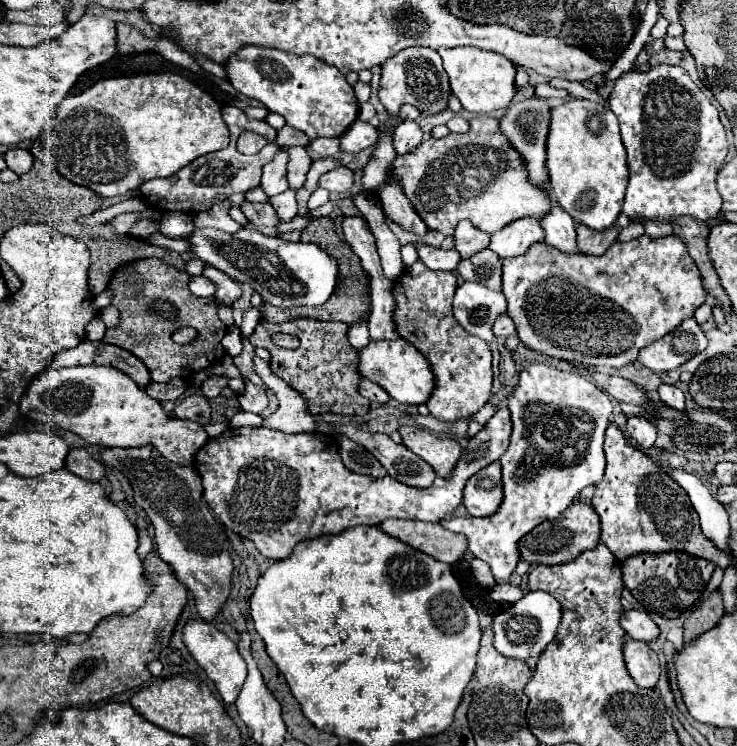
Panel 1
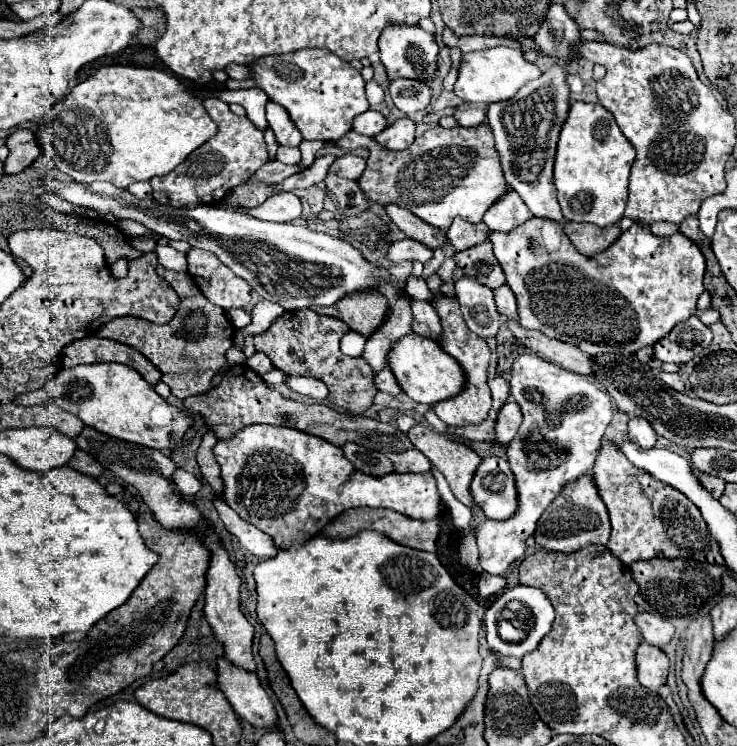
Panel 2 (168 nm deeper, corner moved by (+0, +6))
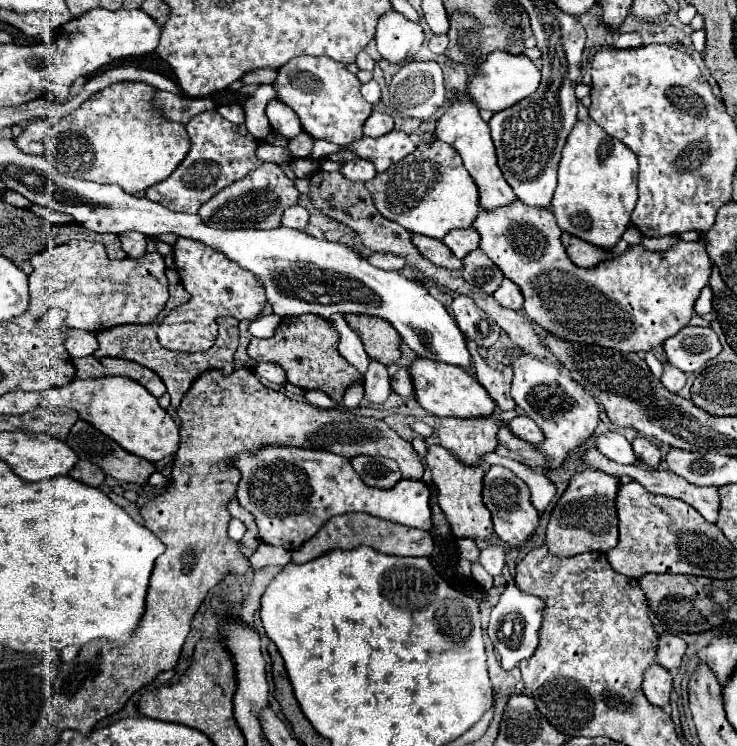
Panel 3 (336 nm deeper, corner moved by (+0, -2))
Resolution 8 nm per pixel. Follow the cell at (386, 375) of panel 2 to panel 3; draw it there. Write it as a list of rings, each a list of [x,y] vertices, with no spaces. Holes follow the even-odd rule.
[[[400,368],[394,376],[392,376],[392,380],[390,380],[390,386],[392,386],[392,392],[396,392],[398,396],[402,396],[402,398],[408,398],[410,394],[412,394],[412,380],[410,380],[410,374],[408,374],[408,370],[406,368]]]

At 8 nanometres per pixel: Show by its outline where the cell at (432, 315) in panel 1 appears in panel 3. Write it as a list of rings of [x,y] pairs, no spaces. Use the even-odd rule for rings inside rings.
[[[442,418],[438,440],[452,450],[464,464],[478,464],[478,458],[496,448],[496,418]]]

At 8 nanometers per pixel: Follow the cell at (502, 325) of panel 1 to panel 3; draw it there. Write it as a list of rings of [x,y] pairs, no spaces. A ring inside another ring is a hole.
[[[504,278],[504,280],[502,280],[500,288],[498,288],[492,296],[494,296],[494,300],[496,300],[496,302],[504,304],[506,308],[512,308],[512,310],[516,310],[516,312],[520,312],[520,310],[522,310],[522,302],[524,302],[522,292],[520,292],[520,290],[514,286],[514,282],[510,282],[508,278]]]

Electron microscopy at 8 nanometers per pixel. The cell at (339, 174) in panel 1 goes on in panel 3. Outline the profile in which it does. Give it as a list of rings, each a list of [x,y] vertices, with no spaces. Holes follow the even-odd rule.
[[[350,160],[350,162],[342,164],[340,174],[344,174],[344,178],[348,178],[348,180],[366,182],[366,180],[374,178],[376,170],[374,170],[374,164],[368,160]]]

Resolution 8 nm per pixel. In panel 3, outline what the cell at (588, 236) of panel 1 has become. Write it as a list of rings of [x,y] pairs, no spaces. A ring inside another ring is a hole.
[[[566,232],[562,234],[560,240],[562,240],[562,244],[564,244],[564,248],[566,248],[568,256],[570,256],[570,260],[576,266],[580,266],[580,268],[592,268],[592,266],[596,266],[602,260],[608,260],[608,258],[624,254],[626,248],[628,248],[628,244],[624,240],[620,240],[614,246],[614,250],[600,250],[598,246],[592,246],[592,244],[584,242],[584,240],[580,240],[580,238],[572,236],[572,234],[566,234]]]

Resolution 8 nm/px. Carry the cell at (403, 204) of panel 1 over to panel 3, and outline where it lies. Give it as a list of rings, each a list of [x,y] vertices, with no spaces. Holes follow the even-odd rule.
[[[412,234],[412,244],[420,250],[420,254],[424,254],[424,258],[428,258],[428,260],[430,260],[432,264],[436,264],[436,266],[442,266],[442,268],[448,268],[448,270],[460,270],[460,268],[462,268],[462,260],[458,260],[458,258],[442,244],[442,240]]]

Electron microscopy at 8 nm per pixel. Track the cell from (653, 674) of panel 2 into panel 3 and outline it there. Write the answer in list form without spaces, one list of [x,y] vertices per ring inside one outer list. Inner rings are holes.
[[[652,664],[646,674],[644,674],[644,682],[642,682],[642,690],[644,696],[654,704],[654,706],[666,706],[670,700],[670,692],[672,692],[672,676],[666,668]]]

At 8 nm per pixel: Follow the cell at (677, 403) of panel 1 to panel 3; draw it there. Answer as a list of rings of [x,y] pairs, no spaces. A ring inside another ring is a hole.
[[[664,362],[664,374],[662,374],[660,380],[662,380],[662,384],[664,384],[670,392],[678,394],[678,392],[684,388],[684,384],[686,384],[686,374],[680,372],[680,370],[676,370],[676,368],[670,366],[668,362]]]

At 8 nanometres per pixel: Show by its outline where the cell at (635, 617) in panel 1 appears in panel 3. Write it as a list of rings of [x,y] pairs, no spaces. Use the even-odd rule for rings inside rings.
[[[662,632],[658,636],[658,648],[656,648],[656,662],[660,666],[664,666],[666,670],[676,670],[682,662],[682,656],[684,656],[684,650],[686,650],[686,642],[676,636],[676,634],[670,634],[670,632]]]

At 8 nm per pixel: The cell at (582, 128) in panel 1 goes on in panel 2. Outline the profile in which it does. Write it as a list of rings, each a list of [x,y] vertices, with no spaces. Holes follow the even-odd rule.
[[[574,102],[560,132],[554,164],[554,184],[564,220],[588,222],[600,228],[618,224],[628,202],[628,176],[634,154],[634,146],[604,106]]]

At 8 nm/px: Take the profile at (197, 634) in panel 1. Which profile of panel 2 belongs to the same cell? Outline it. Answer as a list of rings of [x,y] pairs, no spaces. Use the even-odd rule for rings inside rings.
[[[224,658],[218,660],[218,686],[226,694],[234,712],[250,722],[256,728],[274,730],[278,722],[278,714],[274,702],[262,688],[256,674],[248,674],[246,670],[236,670],[228,666]]]

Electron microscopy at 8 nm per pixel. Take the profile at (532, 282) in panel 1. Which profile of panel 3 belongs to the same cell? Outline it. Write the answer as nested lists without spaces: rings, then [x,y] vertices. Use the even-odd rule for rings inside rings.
[[[516,200],[494,212],[480,210],[474,228],[480,232],[480,250],[512,280],[524,296],[524,314],[548,334],[576,344],[604,346],[620,352],[648,352],[688,326],[696,298],[710,278],[710,258],[706,246],[696,242],[678,242],[666,252],[650,252],[642,244],[630,246],[622,256],[608,258],[592,268],[578,268],[560,242],[560,226],[552,210],[530,208]]]

